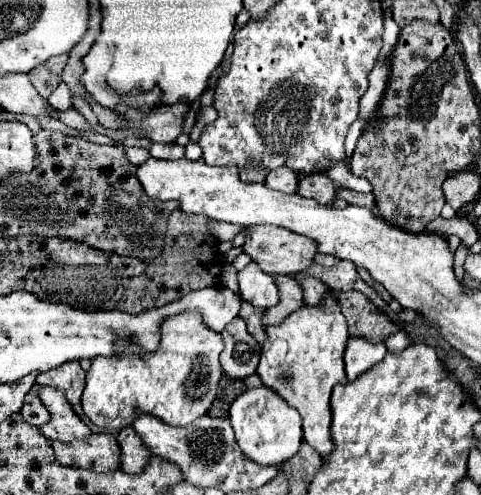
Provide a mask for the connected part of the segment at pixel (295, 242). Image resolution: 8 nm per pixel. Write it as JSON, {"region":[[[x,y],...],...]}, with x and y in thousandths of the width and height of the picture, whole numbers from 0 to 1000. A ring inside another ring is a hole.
{"region":[[[530,455],[518,463],[518,479],[505,495],[505,507],[538,531],[543,543],[559,556],[617,556],[642,543],[659,515],[659,491],[634,475],[617,475],[601,463],[572,459],[572,455]]]}

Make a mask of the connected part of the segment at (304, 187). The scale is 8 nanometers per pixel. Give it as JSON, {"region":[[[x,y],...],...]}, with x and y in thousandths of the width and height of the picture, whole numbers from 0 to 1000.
{"region":[[[647,349],[647,354],[630,354],[622,362],[617,390],[626,398],[655,402],[667,414],[692,414],[701,378],[696,378],[696,370],[676,349]]]}

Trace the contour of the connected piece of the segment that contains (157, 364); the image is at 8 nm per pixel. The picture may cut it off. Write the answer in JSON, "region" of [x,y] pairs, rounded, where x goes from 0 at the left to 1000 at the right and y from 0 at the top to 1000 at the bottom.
{"region":[[[376,632],[376,636],[351,640],[351,648],[339,648],[335,697],[322,713],[289,713],[289,701],[268,689],[243,689],[243,705],[256,717],[198,721],[181,754],[181,778],[173,790],[173,830],[177,830],[177,842],[185,842],[206,867],[239,871],[243,879],[252,867],[277,859],[272,851],[281,851],[293,838],[318,838],[360,863],[389,863],[410,842],[430,838],[430,830],[439,826],[451,802],[455,766],[464,758],[455,737],[464,685],[459,685],[459,673],[447,673],[422,657],[422,644],[414,640],[414,632]]]}

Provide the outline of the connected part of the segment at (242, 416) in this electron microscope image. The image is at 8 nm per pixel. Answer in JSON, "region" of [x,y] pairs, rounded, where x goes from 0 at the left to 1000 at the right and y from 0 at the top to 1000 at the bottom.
{"region":[[[555,782],[514,786],[497,798],[480,818],[480,863],[489,871],[489,891],[497,895],[509,923],[538,939],[576,939],[584,943],[593,931],[613,923],[626,903],[626,842],[613,826],[605,826],[576,794],[563,794]]]}

